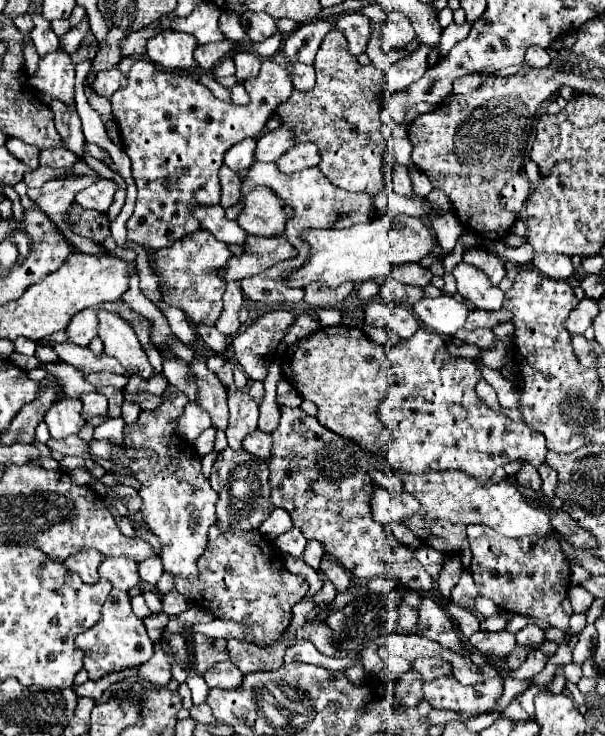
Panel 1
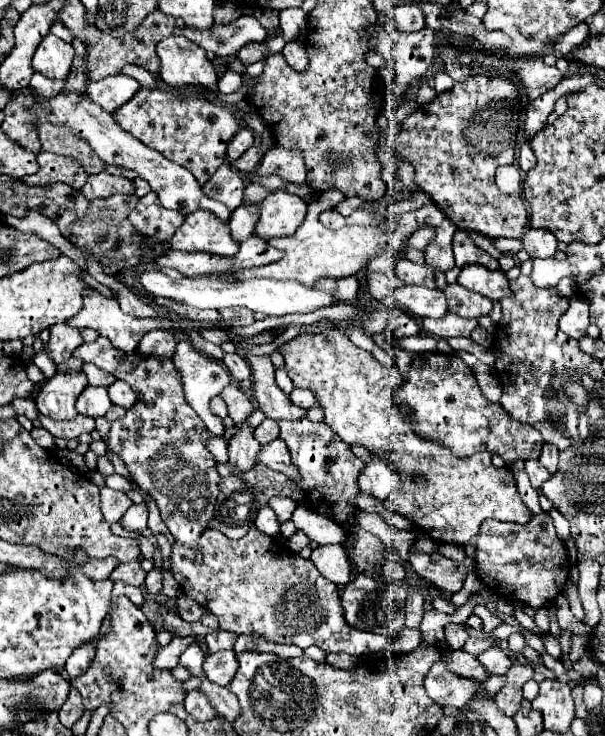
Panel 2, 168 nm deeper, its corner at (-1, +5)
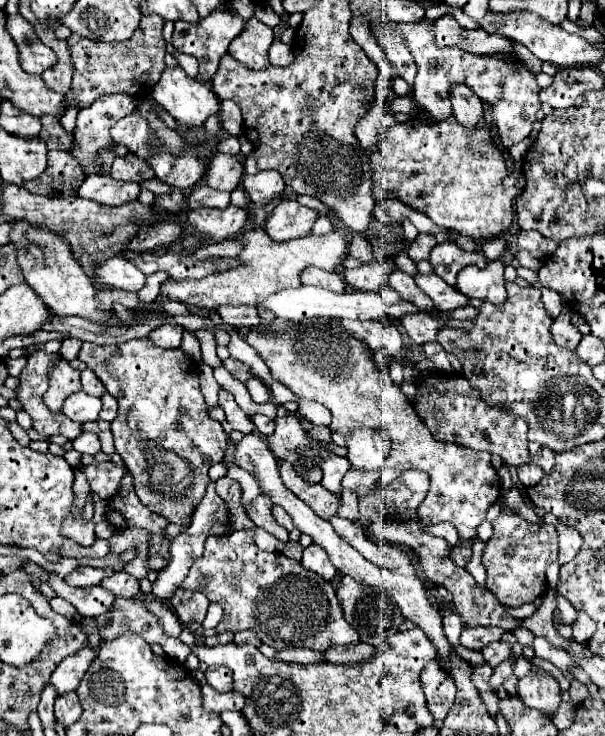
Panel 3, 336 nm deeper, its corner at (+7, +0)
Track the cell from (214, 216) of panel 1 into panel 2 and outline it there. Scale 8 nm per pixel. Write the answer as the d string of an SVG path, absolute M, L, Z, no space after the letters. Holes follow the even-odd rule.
M65 93L65 95L57 95L57 97L49 99L49 101L41 101L41 99L37 99L37 101L47 111L53 113L53 119L51 119L53 123L61 123L61 125L71 127L75 131L75 135L81 135L105 163L121 165L123 169L131 169L141 179L145 179L151 185L151 189L159 195L159 201L161 201L161 205L165 209L175 209L175 211L181 211L185 215L203 209L203 211L211 211L223 223L227 223L231 219L231 211L223 203L219 203L219 201L203 195L201 185L195 183L195 177L191 175L191 171L179 167L177 163L171 163L169 159L165 159L155 149L149 149L141 141L137 141L135 137L127 135L127 131L123 131L113 121L111 113L99 109L99 105L95 105L95 103L91 103L87 99L87 95Z

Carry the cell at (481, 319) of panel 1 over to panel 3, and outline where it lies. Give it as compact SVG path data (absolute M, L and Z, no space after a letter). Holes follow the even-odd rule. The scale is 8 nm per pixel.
M415 274L415 284L433 300L433 304L439 310L453 310L459 306L467 306L469 298L463 296L457 288L449 286L445 280L441 280L437 274Z

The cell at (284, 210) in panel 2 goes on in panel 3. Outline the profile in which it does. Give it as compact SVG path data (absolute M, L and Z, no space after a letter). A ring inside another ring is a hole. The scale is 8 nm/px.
M287 200L275 206L275 210L269 214L265 222L265 230L273 240L285 242L307 236L317 218L319 218L317 210L305 208L295 200Z

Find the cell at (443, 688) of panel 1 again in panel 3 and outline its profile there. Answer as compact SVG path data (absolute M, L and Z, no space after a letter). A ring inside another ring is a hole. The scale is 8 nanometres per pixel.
M433 660L429 662L423 672L421 672L421 682L423 682L423 690L427 696L427 708L429 712L437 718L443 720L451 708L451 704L455 702L455 682L451 680L451 676L447 676L441 666Z

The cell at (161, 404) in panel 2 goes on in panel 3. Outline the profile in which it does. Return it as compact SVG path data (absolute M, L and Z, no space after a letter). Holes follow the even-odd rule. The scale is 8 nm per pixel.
M149 338L115 346L83 342L79 360L97 374L107 392L119 402L111 432L117 452L135 478L135 494L151 512L165 516L173 524L183 524L205 494L209 484L207 470L223 460L229 444L221 424L207 414L195 362L181 348L165 350L151 344ZM171 456L185 460L189 466L187 482L177 482L171 480L171 474L161 474L161 464L177 466Z

